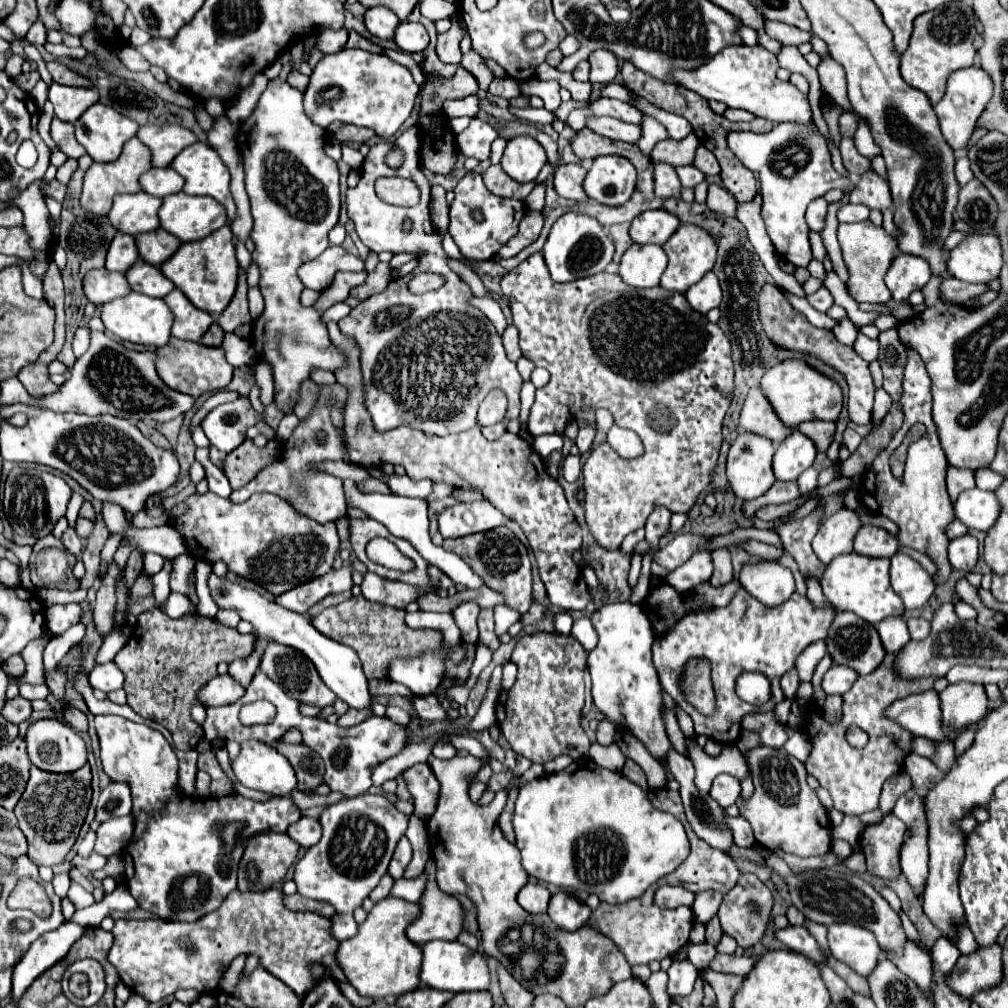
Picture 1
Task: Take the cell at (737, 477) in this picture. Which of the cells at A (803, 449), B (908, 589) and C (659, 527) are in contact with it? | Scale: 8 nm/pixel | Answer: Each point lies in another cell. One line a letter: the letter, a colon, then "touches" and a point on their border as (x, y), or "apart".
A: touches (771, 464)
B: apart
C: apart

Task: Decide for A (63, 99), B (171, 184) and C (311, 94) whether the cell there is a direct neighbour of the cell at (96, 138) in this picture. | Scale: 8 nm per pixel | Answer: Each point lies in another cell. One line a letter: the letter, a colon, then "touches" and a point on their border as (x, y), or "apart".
A: touches (84, 111)
B: apart
C: apart

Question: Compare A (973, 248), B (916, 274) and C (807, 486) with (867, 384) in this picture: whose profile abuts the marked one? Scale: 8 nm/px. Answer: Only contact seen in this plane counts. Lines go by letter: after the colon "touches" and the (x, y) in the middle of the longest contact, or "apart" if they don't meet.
A: apart
B: apart
C: apart

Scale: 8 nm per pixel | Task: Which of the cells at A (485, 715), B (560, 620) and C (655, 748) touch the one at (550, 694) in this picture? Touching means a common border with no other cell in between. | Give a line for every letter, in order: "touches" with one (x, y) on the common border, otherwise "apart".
A: touches (496, 710)
B: touches (563, 634)
C: touches (587, 659)

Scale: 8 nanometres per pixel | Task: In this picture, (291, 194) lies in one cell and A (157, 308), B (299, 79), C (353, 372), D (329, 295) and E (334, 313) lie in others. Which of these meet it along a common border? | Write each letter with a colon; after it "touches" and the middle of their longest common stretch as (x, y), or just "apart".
A: apart
B: touches (294, 87)
C: touches (336, 348)
D: touches (316, 310)
E: touches (322, 322)

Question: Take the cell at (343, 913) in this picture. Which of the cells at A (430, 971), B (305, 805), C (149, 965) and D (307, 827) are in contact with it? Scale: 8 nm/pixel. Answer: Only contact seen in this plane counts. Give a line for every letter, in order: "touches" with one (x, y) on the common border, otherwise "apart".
A: apart
B: touches (327, 806)
C: touches (330, 931)
D: touches (321, 834)

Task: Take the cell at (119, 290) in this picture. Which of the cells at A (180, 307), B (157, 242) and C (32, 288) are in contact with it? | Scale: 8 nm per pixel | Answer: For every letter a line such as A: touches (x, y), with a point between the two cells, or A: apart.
A: apart
B: apart
C: apart

